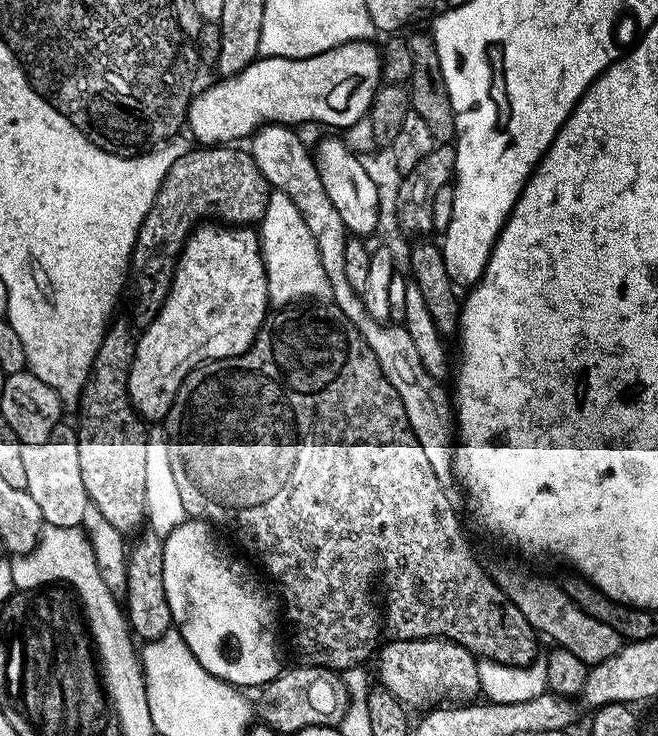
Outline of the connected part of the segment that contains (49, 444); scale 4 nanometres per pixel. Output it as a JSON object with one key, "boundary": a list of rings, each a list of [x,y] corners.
{"boundary":[[[49,438],[42,444],[24,444],[22,462],[26,469],[26,488],[30,498],[38,502],[47,527],[78,528],[90,507],[86,486],[82,486],[82,470],[78,470],[78,446],[75,439]]]}

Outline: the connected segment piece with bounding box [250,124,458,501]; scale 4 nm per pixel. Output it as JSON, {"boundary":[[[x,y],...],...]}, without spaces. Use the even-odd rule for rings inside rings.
{"boundary":[[[265,124],[257,128],[250,137],[250,151],[258,170],[267,178],[269,185],[277,192],[284,192],[294,206],[302,214],[314,242],[318,246],[318,258],[322,258],[322,270],[326,270],[326,278],[332,287],[331,299],[337,308],[350,318],[359,332],[363,334],[364,341],[370,346],[379,366],[386,375],[386,380],[397,390],[402,406],[405,407],[406,418],[415,437],[421,443],[425,457],[433,467],[444,488],[448,489],[447,497],[455,501],[458,494],[453,484],[456,481],[454,473],[456,432],[454,408],[448,393],[441,381],[434,379],[422,364],[414,340],[402,324],[387,324],[373,319],[367,312],[361,293],[356,292],[346,282],[346,242],[350,235],[344,227],[338,210],[326,195],[326,186],[322,186],[322,178],[316,169],[316,162],[310,148],[300,141],[300,136],[295,127],[287,124]]]}

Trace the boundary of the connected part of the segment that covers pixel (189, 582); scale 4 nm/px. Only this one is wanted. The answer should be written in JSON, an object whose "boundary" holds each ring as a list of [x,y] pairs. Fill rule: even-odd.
{"boundary":[[[186,518],[169,536],[163,537],[162,582],[166,582],[166,602],[170,602],[173,625],[207,672],[241,689],[255,689],[269,684],[282,671],[280,644],[276,641],[278,600],[274,592],[272,597],[271,590],[256,577],[257,569],[252,569],[242,557],[235,556],[220,541],[219,535],[221,533],[208,521]]]}

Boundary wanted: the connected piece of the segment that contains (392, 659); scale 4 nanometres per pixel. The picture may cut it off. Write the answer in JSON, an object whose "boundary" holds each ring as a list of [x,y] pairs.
{"boundary":[[[395,639],[381,650],[380,657],[376,660],[376,668],[380,671],[381,682],[384,683],[381,685],[387,691],[393,692],[401,704],[411,706],[413,709],[414,707],[423,709],[425,706],[447,701],[444,700],[447,696],[452,702],[468,702],[475,697],[472,695],[480,692],[477,657],[455,644],[453,640]]]}

